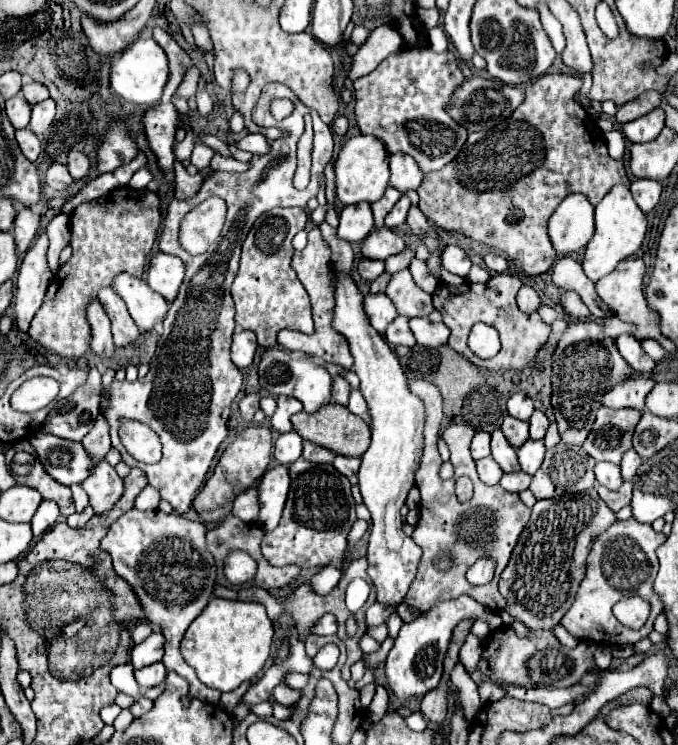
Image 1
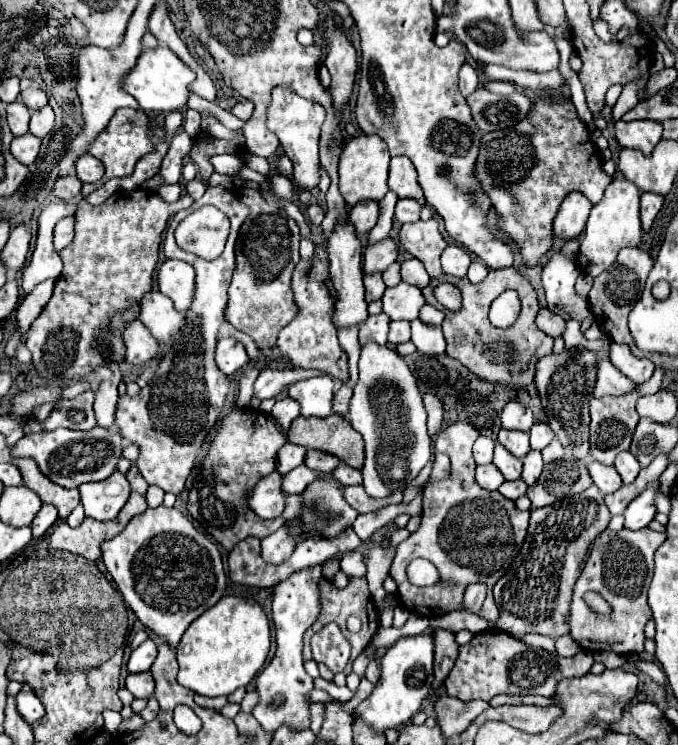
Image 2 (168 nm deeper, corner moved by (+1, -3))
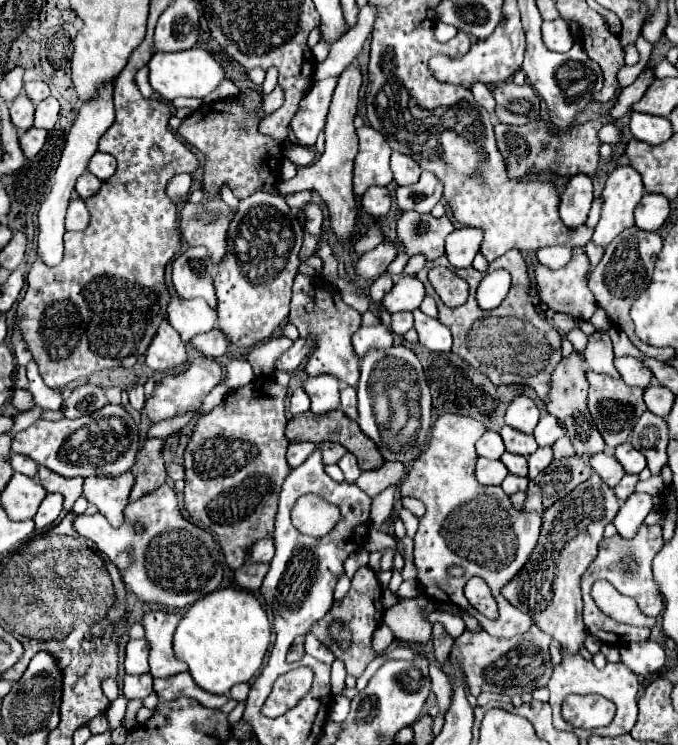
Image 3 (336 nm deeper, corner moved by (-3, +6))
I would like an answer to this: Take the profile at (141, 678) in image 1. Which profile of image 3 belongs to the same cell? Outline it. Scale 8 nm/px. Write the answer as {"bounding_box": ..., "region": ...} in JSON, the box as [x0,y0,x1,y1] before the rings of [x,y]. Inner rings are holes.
{"bounding_box":[123,674,153,700],"region":[[[149,674],[125,676],[125,680],[123,680],[123,696],[127,700],[145,700],[151,692],[153,692],[153,678]]]}

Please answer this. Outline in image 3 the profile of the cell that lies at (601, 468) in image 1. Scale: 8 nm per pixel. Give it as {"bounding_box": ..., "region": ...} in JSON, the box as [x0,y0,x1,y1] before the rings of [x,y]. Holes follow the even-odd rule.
{"bounding_box":[589,452,625,488],"region":[[[601,452],[601,454],[591,456],[589,464],[591,464],[591,468],[603,478],[603,482],[605,482],[607,486],[611,486],[611,488],[615,488],[617,482],[619,482],[619,480],[623,478],[623,474],[625,474],[623,466],[621,466],[621,464],[617,462],[617,458],[615,458],[613,454],[609,454],[609,452]]]}

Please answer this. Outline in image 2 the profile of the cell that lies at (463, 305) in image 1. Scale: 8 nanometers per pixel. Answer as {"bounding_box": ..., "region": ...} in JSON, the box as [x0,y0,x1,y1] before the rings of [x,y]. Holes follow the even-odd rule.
{"bounding_box":[422,267,553,385],"region":[[[507,267],[501,271],[489,271],[489,275],[479,285],[473,285],[467,277],[457,279],[451,275],[443,275],[439,279],[431,279],[431,285],[422,289],[422,293],[429,305],[433,305],[445,313],[443,333],[445,333],[445,341],[447,341],[447,355],[461,361],[471,373],[479,375],[481,379],[487,379],[493,383],[503,383],[503,385],[529,385],[535,377],[535,363],[553,351],[553,337],[545,335],[535,325],[535,315],[539,309],[535,289],[513,267]],[[441,281],[449,281],[451,285],[457,285],[461,289],[463,303],[461,303],[459,311],[443,309],[441,303],[433,297],[433,289]],[[507,289],[515,289],[519,293],[521,313],[519,313],[517,323],[521,323],[521,331],[517,331],[517,323],[513,323],[509,329],[497,329],[487,319],[491,301]]]}

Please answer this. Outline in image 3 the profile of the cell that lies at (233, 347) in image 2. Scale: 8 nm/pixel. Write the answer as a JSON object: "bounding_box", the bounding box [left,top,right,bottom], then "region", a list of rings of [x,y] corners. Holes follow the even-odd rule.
{"bounding_box":[191,330,229,358],"region":[[[209,330],[205,334],[197,334],[191,340],[193,348],[197,348],[207,358],[221,358],[229,350],[229,340],[225,340],[225,334],[215,330]]]}

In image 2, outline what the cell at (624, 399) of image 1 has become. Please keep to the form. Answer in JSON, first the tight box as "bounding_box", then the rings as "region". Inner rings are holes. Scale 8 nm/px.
{"bounding_box":[595,355,639,397],"region":[[[603,355],[599,359],[597,365],[597,385],[595,385],[595,395],[597,397],[605,397],[605,395],[621,395],[621,393],[631,393],[633,389],[637,389],[639,385],[633,385],[633,381],[629,381],[629,377],[625,377],[611,361],[607,355]]]}

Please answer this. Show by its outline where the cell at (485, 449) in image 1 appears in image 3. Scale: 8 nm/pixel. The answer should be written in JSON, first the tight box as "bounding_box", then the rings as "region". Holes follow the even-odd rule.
{"bounding_box":[477,432,505,460],"region":[[[485,432],[477,442],[477,454],[483,458],[499,460],[505,452],[505,444],[499,432]]]}

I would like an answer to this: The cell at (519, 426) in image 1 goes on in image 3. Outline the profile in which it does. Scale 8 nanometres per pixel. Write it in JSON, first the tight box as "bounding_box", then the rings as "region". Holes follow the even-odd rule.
{"bounding_box":[501,426,539,456],"region":[[[505,426],[505,428],[501,430],[501,436],[503,436],[503,442],[505,442],[505,448],[507,448],[511,454],[531,456],[531,454],[539,448],[533,436],[523,434],[523,432],[517,432],[517,430],[509,428],[509,426]]]}

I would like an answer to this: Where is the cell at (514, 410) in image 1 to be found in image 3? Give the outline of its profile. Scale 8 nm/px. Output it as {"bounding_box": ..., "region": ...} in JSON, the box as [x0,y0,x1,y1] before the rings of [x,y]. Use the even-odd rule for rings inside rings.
{"bounding_box":[505,396,539,434],"region":[[[517,396],[509,408],[507,408],[507,414],[505,414],[505,424],[519,430],[519,432],[525,432],[525,434],[533,434],[535,426],[539,422],[539,410],[535,406],[535,402],[527,396]]]}

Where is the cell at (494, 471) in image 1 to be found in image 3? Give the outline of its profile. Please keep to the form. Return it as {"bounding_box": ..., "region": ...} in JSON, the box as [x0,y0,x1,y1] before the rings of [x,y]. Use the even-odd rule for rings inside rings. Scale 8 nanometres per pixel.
{"bounding_box":[477,458,509,486],"region":[[[479,458],[477,460],[477,482],[483,486],[499,486],[509,470],[503,466],[501,460],[489,460],[489,458]]]}

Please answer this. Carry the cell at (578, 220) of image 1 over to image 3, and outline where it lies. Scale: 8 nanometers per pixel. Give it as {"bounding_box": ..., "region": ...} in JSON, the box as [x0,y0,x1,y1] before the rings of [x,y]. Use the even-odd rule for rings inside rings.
{"bounding_box":[561,174,593,228],"region":[[[575,174],[569,178],[565,192],[561,194],[561,220],[565,220],[567,226],[575,228],[585,224],[589,216],[589,208],[593,202],[593,182],[585,174]]]}

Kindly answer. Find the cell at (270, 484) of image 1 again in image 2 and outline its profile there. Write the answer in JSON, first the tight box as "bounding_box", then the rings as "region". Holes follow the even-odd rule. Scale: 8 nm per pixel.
{"bounding_box":[281,465,317,497],"region":[[[299,465],[297,469],[291,469],[289,473],[285,473],[281,477],[283,477],[281,479],[281,489],[289,497],[289,495],[295,495],[295,493],[303,491],[317,477],[317,473],[311,471],[309,467],[305,467],[305,465]]]}

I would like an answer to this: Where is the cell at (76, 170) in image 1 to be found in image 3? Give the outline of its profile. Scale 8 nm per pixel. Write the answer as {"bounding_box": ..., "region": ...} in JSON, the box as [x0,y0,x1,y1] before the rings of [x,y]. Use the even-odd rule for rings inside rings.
{"bounding_box":[89,152,117,180],"region":[[[103,152],[93,154],[89,162],[89,172],[95,174],[99,180],[109,180],[115,170],[117,170],[117,160],[111,154],[103,154]]]}

